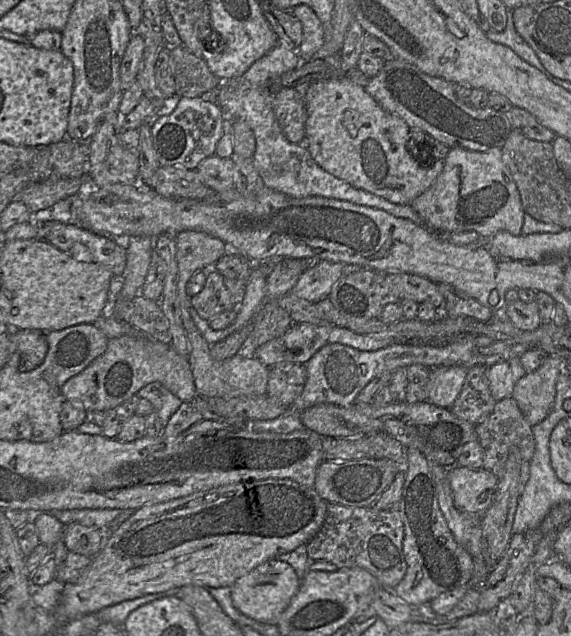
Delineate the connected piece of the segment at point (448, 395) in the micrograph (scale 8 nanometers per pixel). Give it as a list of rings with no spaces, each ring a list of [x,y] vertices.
[[[461,366],[430,367],[427,401],[450,409],[459,395],[468,368]]]

